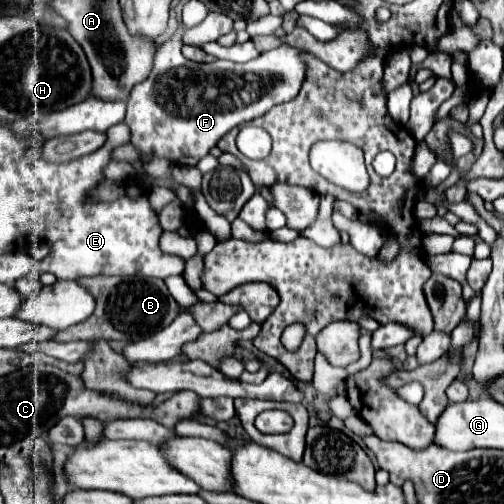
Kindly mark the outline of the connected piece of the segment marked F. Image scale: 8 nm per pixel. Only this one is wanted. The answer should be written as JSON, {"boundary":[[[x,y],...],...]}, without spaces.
{"boundary":[[[178,30],[158,48],[152,74],[130,92],[124,122],[132,132],[130,142],[146,154],[146,160],[164,156],[176,164],[196,166],[228,130],[297,96],[308,66],[302,58],[304,50],[286,42],[246,64],[230,60],[198,64],[182,56],[182,34]]]}

